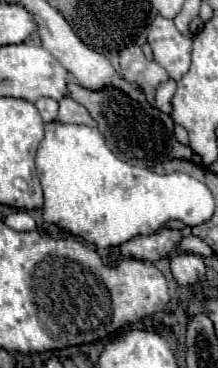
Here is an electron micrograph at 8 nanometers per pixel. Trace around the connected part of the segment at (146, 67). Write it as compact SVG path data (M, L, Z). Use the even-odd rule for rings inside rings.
M129 46L121 52L121 74L125 80L143 86L147 102L155 100L155 88L169 78L167 72L155 60L147 60L143 56L139 46Z

